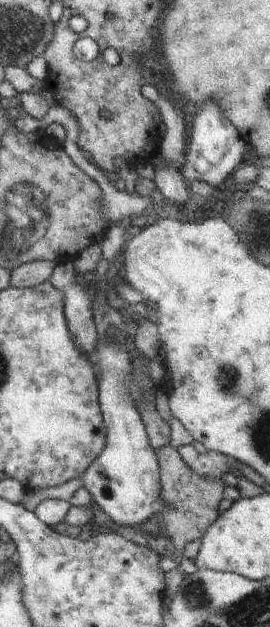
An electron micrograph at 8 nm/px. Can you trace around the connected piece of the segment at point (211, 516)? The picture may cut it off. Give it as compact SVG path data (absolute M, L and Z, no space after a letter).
M166 445L156 450L159 472L161 473L161 498L168 501L168 510L163 519L166 524L165 536L170 538L179 554L190 541L200 539L211 523L219 516L218 505L223 499L226 486L222 478L209 479L195 474L179 457L178 450Z

